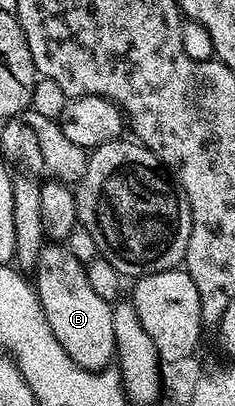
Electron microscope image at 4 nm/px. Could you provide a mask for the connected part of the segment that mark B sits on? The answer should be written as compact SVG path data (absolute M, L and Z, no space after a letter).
M49 242L38 253L34 268L36 296L40 298L40 308L58 337L58 345L76 364L87 371L102 371L113 362L116 353L114 341L113 304L102 301L90 281L86 281L86 266L70 253L67 246L59 242Z

